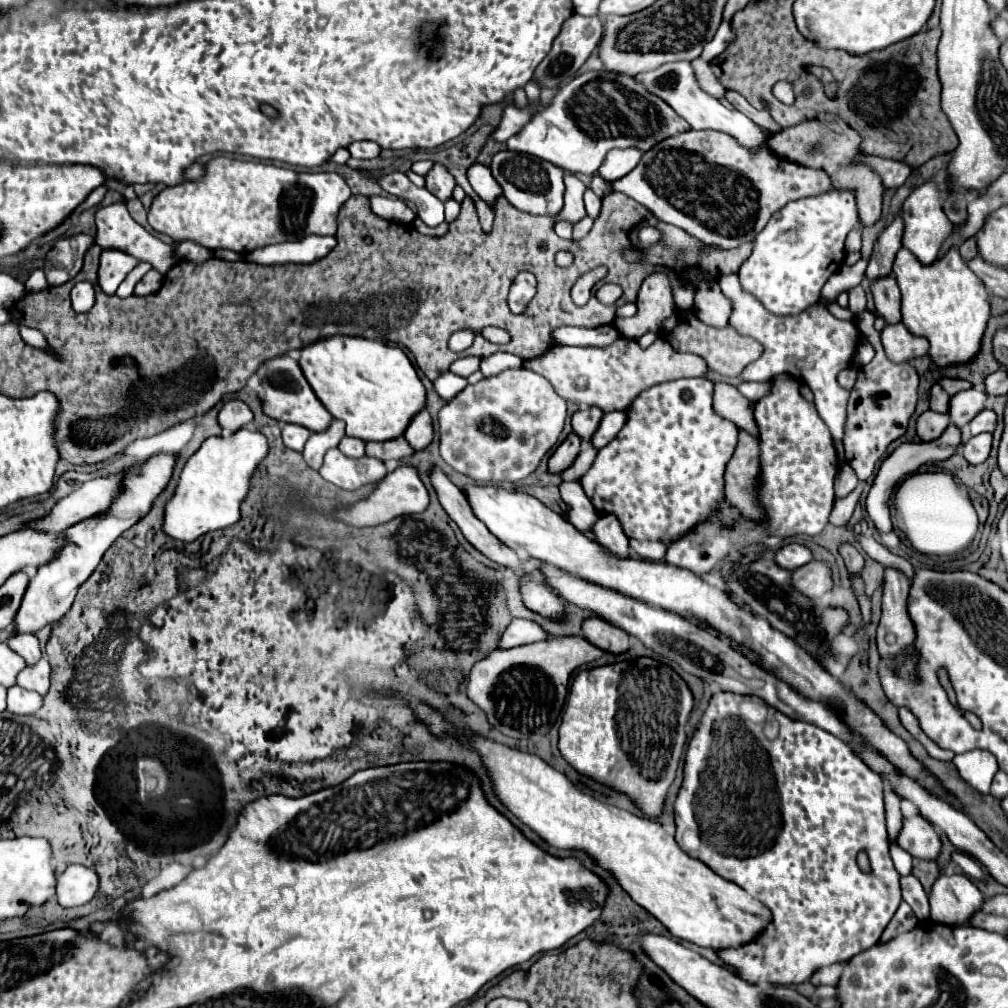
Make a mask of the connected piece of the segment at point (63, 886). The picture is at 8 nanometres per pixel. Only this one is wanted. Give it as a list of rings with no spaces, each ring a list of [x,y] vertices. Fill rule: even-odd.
[[[69,865],[57,877],[57,901],[61,907],[79,907],[93,899],[99,887],[95,871],[83,865]]]

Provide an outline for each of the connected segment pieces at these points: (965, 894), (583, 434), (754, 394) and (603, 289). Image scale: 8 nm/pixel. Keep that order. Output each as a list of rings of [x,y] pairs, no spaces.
[[[941,875],[929,895],[931,921],[965,925],[981,907],[983,893],[965,875]]]
[[[599,407],[579,409],[579,411],[575,411],[573,417],[571,417],[573,431],[575,431],[583,441],[589,441],[591,435],[595,433],[595,429],[597,429],[601,417],[603,417],[603,411],[599,411]]]
[[[763,381],[763,383],[741,383],[737,389],[751,401],[759,401],[763,399],[767,393],[771,393],[773,383],[771,381]]]
[[[606,283],[597,290],[597,299],[605,305],[613,305],[621,297],[622,290],[618,285]]]

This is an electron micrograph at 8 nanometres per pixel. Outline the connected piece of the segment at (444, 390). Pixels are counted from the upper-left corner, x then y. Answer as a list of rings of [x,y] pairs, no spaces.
[[[443,371],[435,381],[433,381],[433,389],[439,393],[441,399],[451,401],[459,391],[463,391],[467,387],[467,379],[459,377],[451,371]]]

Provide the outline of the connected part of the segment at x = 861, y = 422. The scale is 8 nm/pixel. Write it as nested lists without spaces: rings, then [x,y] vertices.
[[[867,311],[857,315],[859,331],[861,335],[875,347],[875,357],[869,365],[859,369],[859,377],[855,387],[851,389],[851,397],[847,403],[847,425],[843,433],[843,447],[845,447],[845,459],[857,473],[859,481],[867,481],[877,461],[887,451],[889,443],[903,437],[909,425],[911,415],[915,413],[917,405],[917,385],[919,375],[911,363],[891,363],[883,351],[883,345],[879,341],[879,333],[873,329],[875,317]]]

